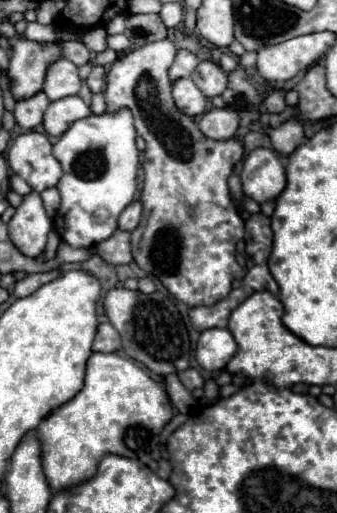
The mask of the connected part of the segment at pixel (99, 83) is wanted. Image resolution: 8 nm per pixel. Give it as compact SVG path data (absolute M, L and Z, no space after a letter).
M93 66L91 74L87 76L85 82L91 88L91 92L101 92L105 88L105 68L103 66Z

